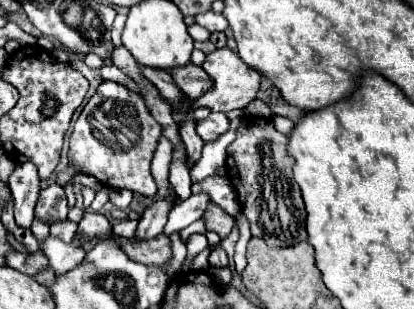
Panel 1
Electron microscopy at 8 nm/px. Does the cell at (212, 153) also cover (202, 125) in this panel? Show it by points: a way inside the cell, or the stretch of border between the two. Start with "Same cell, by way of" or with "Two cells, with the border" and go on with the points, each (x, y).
Two cells, with the border (204, 143), (218, 140), (219, 136), (230, 130), (231, 121), (228, 113)

